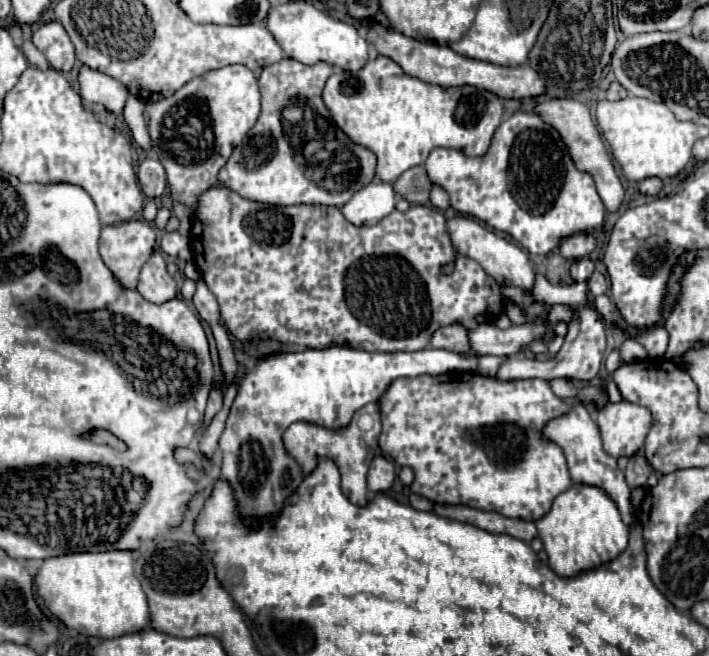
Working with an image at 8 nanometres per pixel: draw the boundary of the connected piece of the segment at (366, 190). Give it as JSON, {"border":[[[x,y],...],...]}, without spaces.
{"border":[[[379,180],[363,186],[341,208],[343,216],[355,226],[375,224],[387,214],[391,214],[393,210],[395,210],[395,190],[391,184]]]}

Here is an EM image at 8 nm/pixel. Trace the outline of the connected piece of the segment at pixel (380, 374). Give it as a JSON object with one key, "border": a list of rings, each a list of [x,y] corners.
{"border":[[[345,344],[327,348],[305,348],[301,352],[275,352],[263,356],[241,378],[237,396],[229,410],[225,430],[219,440],[223,452],[221,476],[231,482],[239,512],[249,518],[263,518],[279,512],[283,500],[295,492],[303,480],[297,462],[287,458],[281,434],[291,422],[319,422],[321,426],[347,426],[351,414],[383,396],[395,378],[445,374],[455,370],[475,370],[477,356],[451,354],[447,350],[419,352],[367,352]]]}

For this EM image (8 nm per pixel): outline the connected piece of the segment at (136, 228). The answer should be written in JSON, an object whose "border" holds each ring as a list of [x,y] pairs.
{"border":[[[127,220],[127,222],[121,222],[121,224],[103,226],[103,230],[101,230],[99,254],[103,258],[103,264],[113,272],[113,276],[119,282],[121,288],[129,288],[129,290],[137,288],[139,272],[141,272],[143,264],[151,258],[155,248],[157,248],[157,234],[155,234],[155,230],[151,228],[149,222]]]}

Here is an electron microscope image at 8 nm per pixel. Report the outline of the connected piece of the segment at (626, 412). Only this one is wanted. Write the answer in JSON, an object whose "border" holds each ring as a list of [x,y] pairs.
{"border":[[[621,400],[619,404],[607,404],[599,414],[597,414],[597,424],[601,430],[601,438],[603,438],[603,448],[607,454],[611,454],[613,458],[619,456],[633,456],[645,442],[645,436],[651,428],[651,412],[639,404],[631,404]]]}

